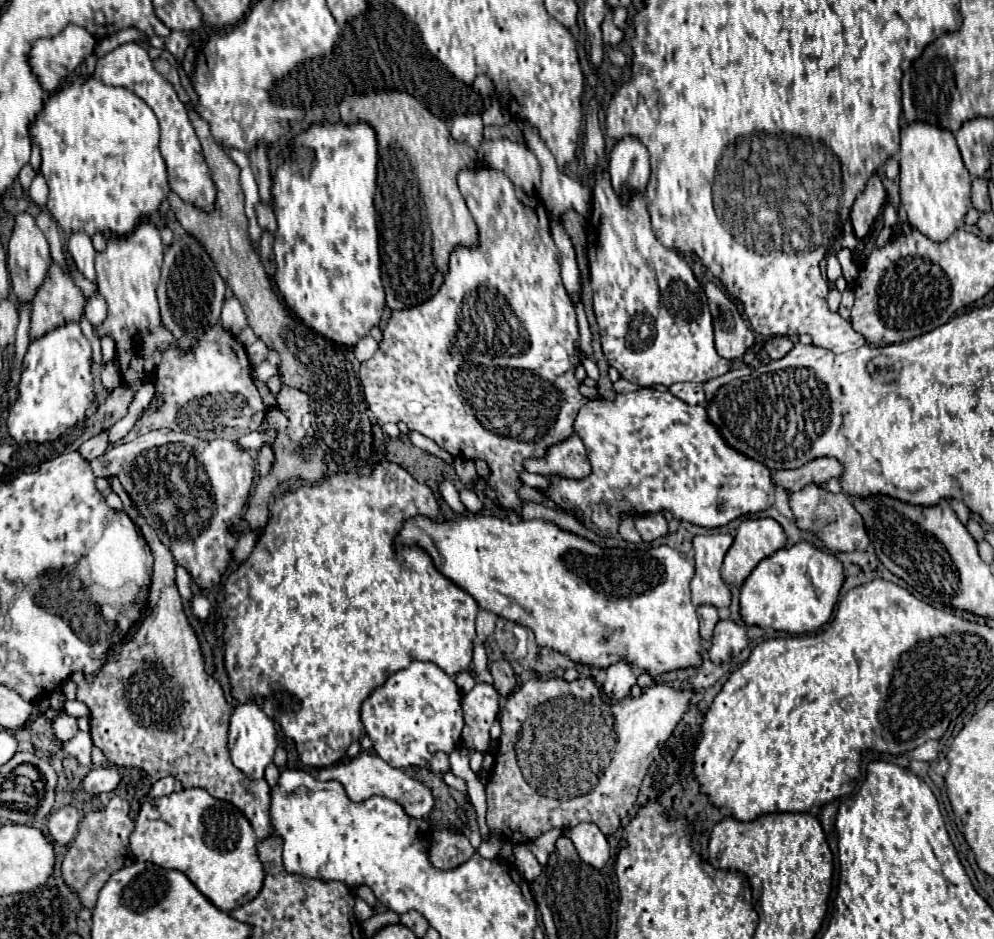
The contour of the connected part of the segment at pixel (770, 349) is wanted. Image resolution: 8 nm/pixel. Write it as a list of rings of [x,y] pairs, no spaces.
[[[774,336],[774,338],[768,338],[766,344],[764,344],[764,350],[768,352],[768,356],[770,356],[772,360],[786,356],[786,354],[790,352],[790,348],[792,348],[792,340],[786,338],[786,336]]]

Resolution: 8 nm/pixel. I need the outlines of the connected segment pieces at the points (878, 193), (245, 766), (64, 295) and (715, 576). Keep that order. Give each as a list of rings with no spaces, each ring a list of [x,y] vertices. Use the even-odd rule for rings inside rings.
[[[874,174],[868,180],[866,188],[856,196],[856,202],[854,202],[852,212],[850,212],[850,220],[854,226],[856,238],[862,240],[868,234],[870,226],[874,224],[874,220],[882,212],[884,204],[886,204],[886,190],[884,190],[878,174]]]
[[[254,702],[238,704],[230,718],[230,732],[228,732],[228,748],[230,748],[232,764],[238,770],[242,770],[244,774],[248,774],[248,778],[260,780],[260,778],[264,778],[266,766],[274,758],[276,746],[278,746],[276,728],[274,728],[274,722],[264,714],[264,710]]]
[[[52,264],[46,280],[32,300],[30,340],[42,338],[48,330],[54,330],[66,322],[80,320],[84,306],[86,298],[74,286],[70,276]]]
[[[704,534],[694,538],[694,560],[696,560],[696,576],[690,584],[692,588],[692,604],[728,608],[732,602],[732,594],[724,580],[720,578],[722,558],[732,546],[732,536],[728,534]]]

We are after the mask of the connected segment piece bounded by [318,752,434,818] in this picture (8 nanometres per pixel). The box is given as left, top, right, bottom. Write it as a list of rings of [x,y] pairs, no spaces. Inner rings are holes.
[[[360,752],[356,758],[352,758],[346,764],[338,764],[338,766],[330,766],[330,768],[322,768],[318,772],[320,780],[336,780],[344,786],[348,798],[352,802],[362,802],[374,794],[378,796],[386,796],[394,802],[398,802],[410,816],[414,818],[424,818],[432,812],[434,808],[434,796],[430,792],[430,788],[426,788],[422,782],[406,776],[402,770],[392,768],[388,762],[384,762],[380,756],[376,754],[368,754],[368,752]]]

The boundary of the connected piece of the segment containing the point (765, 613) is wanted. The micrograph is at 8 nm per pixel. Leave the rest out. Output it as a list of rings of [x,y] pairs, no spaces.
[[[798,542],[790,548],[782,548],[776,554],[764,558],[754,568],[754,572],[746,578],[742,586],[740,614],[746,624],[754,624],[760,628],[774,628],[774,630],[784,630],[790,634],[814,634],[830,620],[834,604],[838,602],[842,584],[844,584],[844,566],[834,552],[816,548],[810,542]]]

